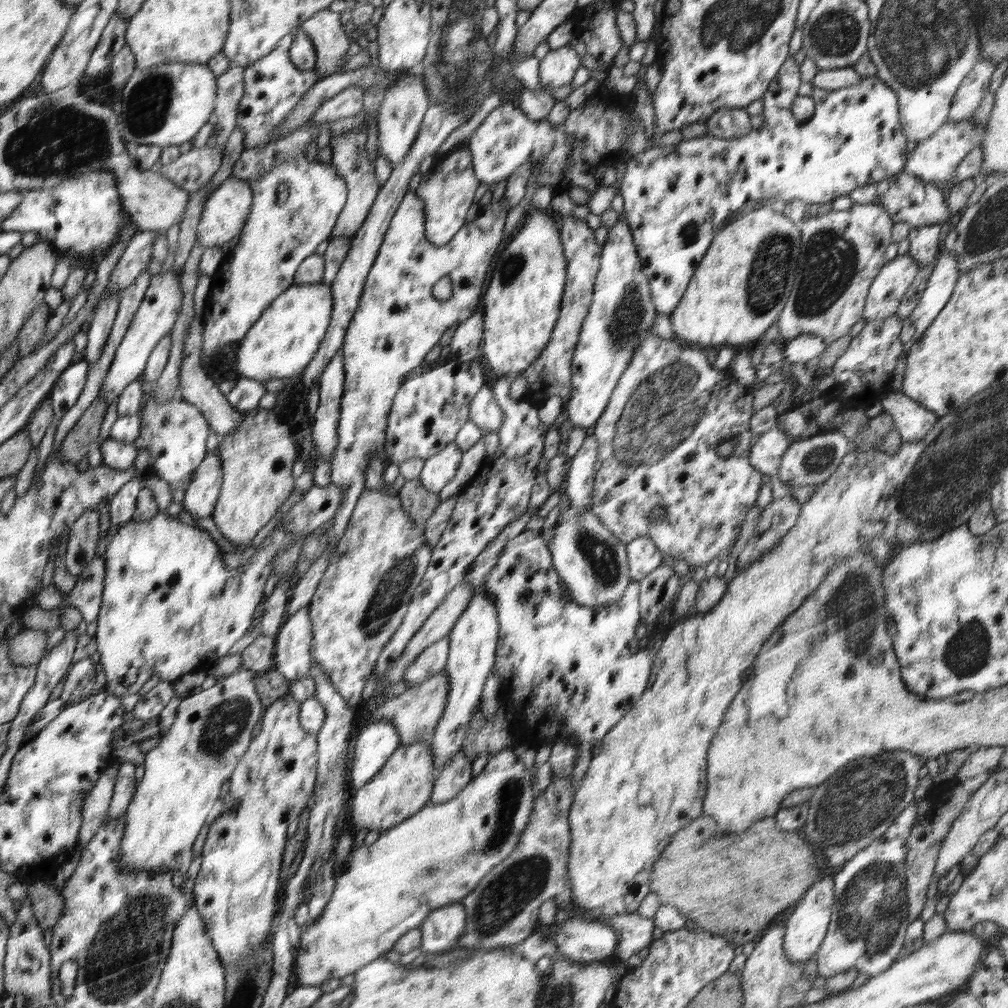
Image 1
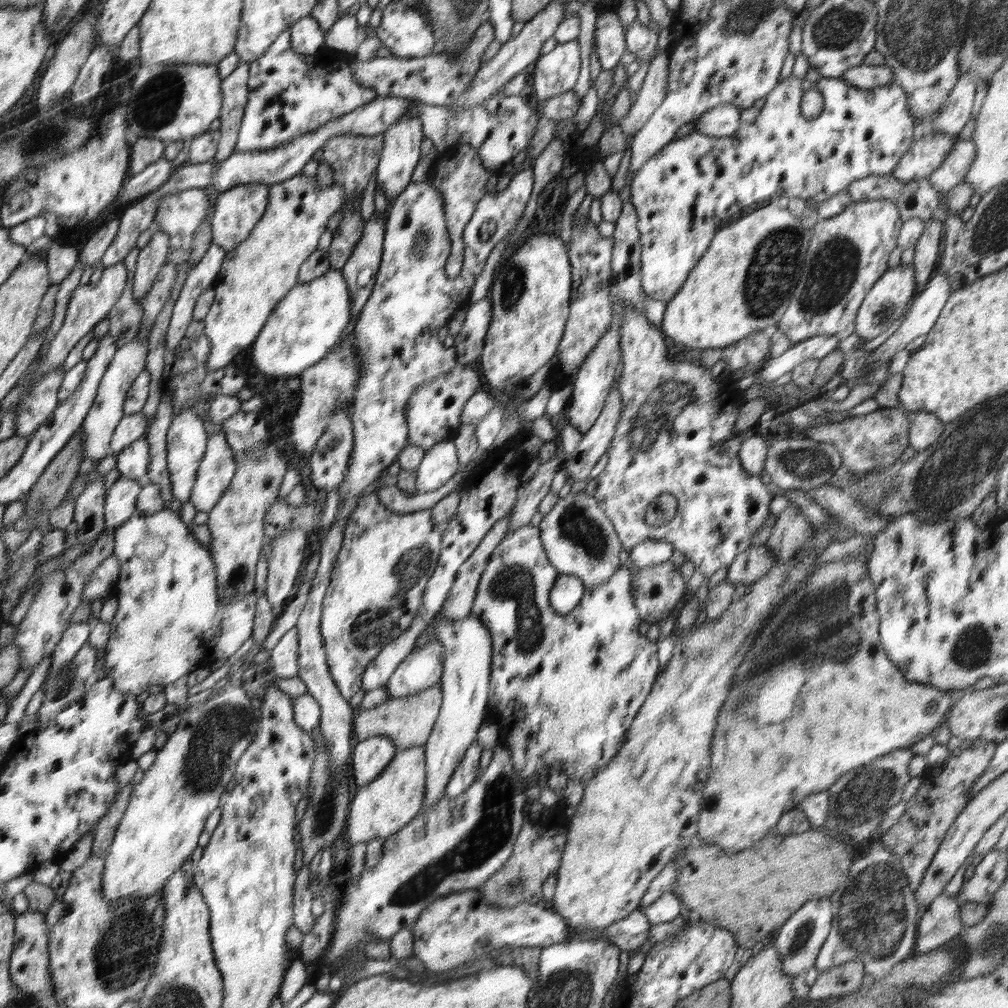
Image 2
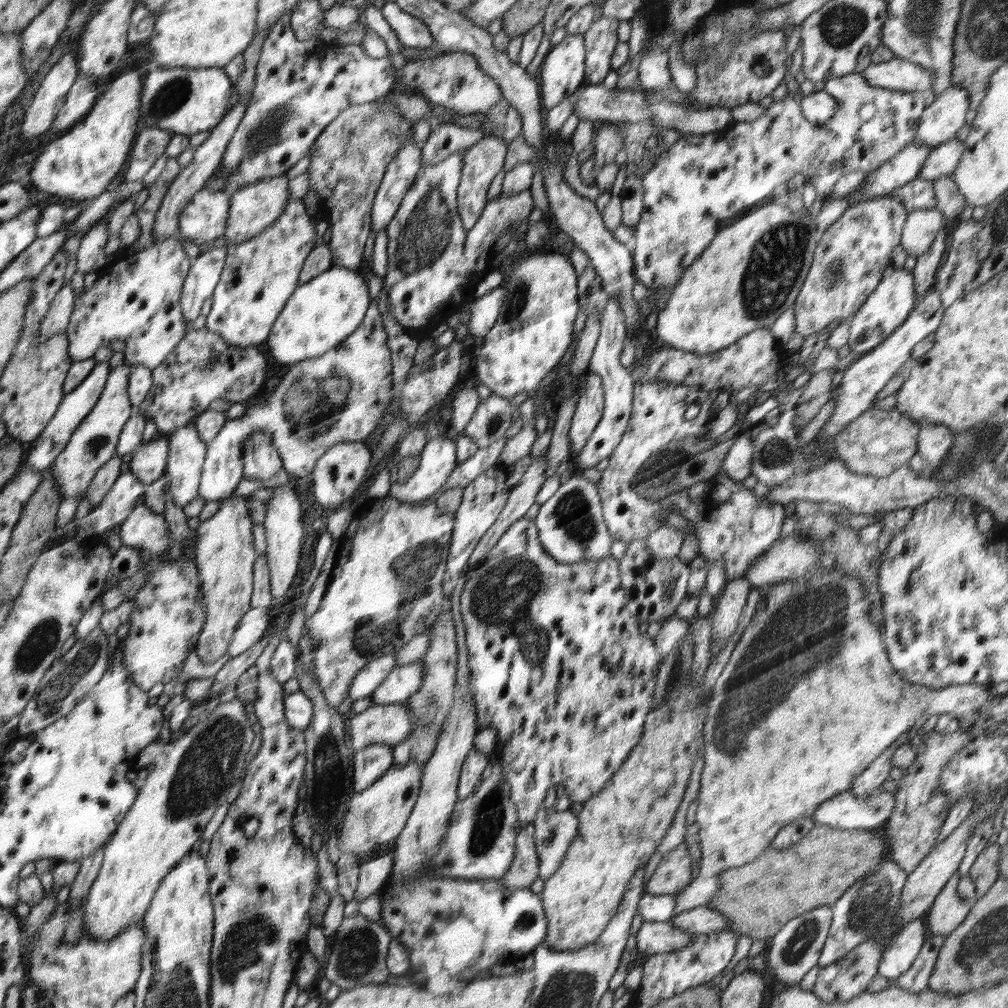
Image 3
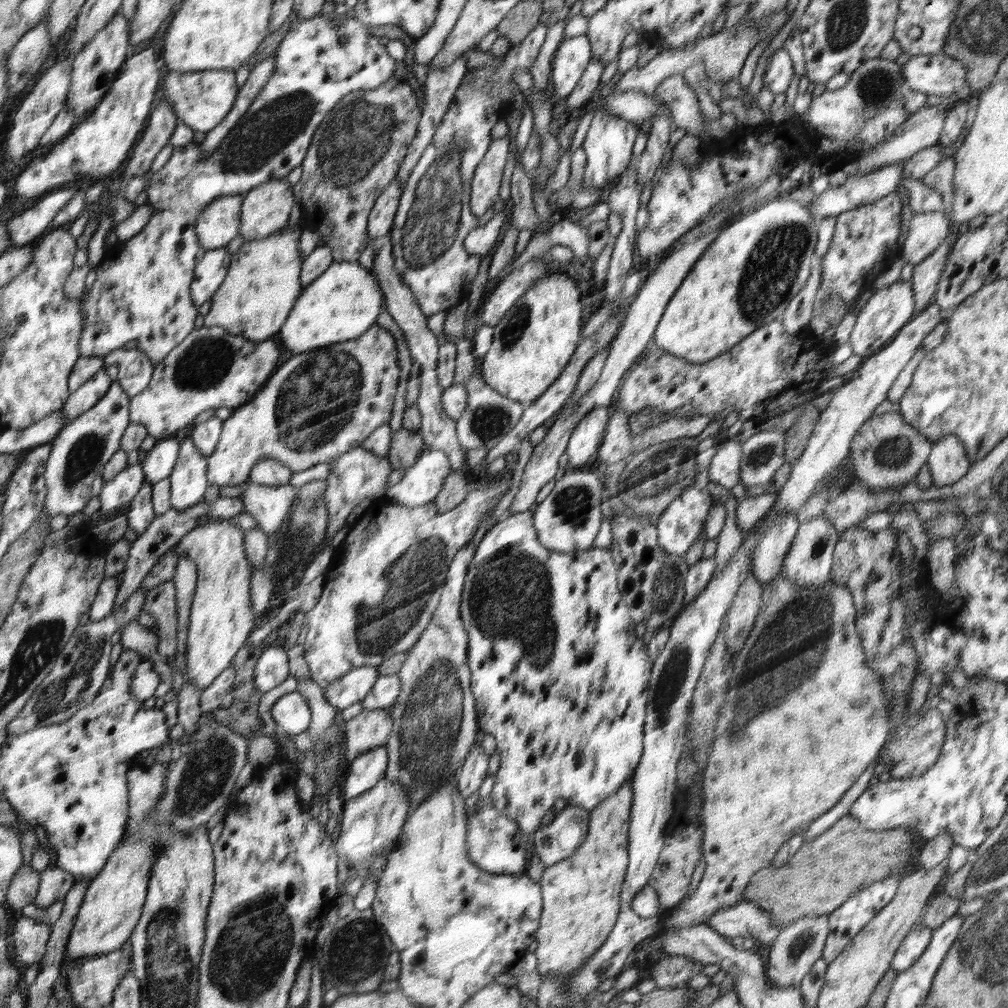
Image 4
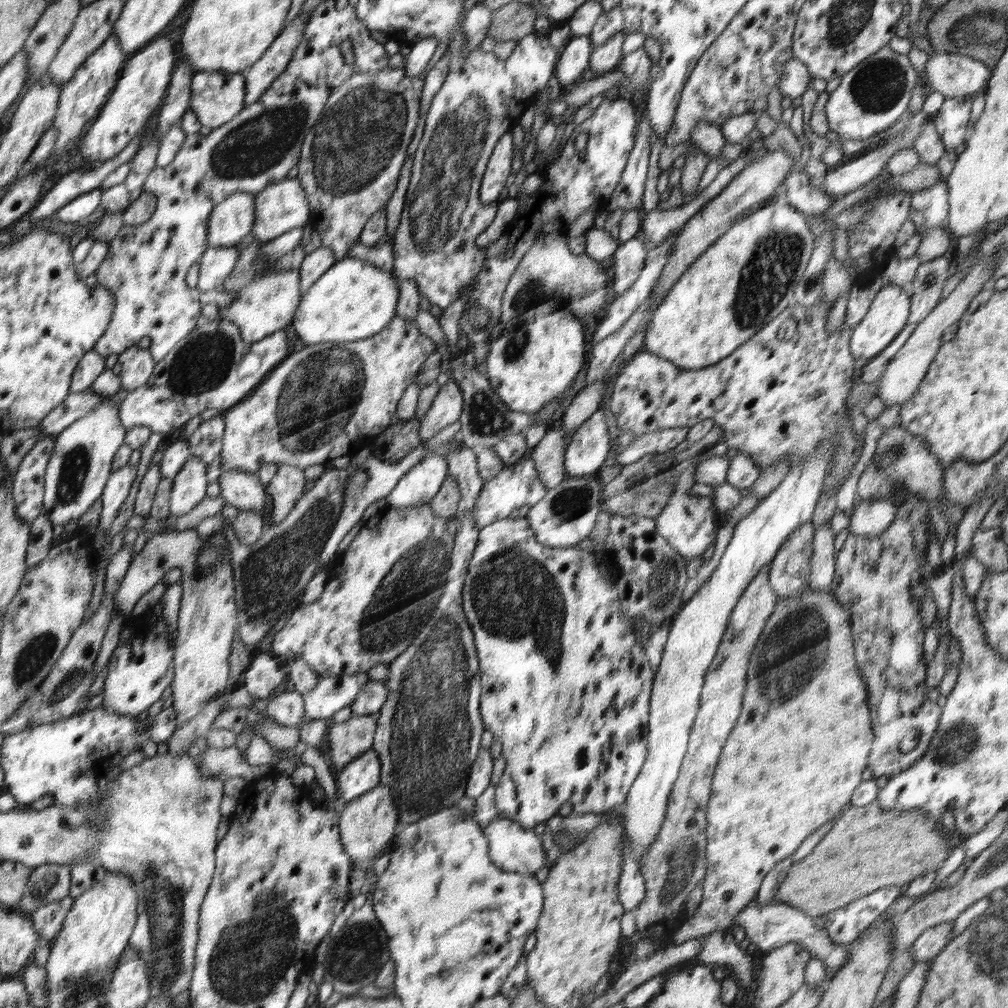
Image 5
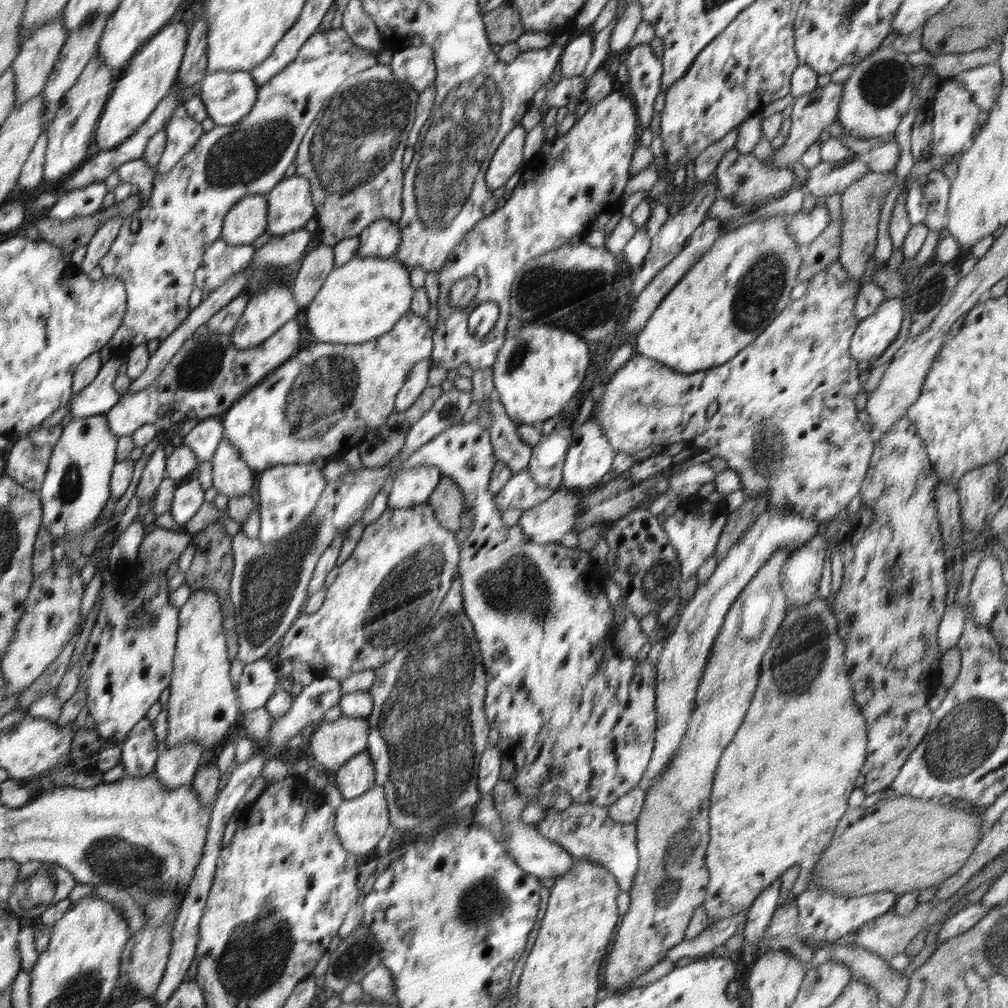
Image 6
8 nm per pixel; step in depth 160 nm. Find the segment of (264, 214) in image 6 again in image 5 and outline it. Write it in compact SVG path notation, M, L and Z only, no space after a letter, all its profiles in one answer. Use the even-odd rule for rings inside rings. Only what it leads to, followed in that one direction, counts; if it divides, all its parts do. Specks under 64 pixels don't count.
M253 193L228 195L210 214L207 244L212 247L236 246L252 232L257 216L257 202Z

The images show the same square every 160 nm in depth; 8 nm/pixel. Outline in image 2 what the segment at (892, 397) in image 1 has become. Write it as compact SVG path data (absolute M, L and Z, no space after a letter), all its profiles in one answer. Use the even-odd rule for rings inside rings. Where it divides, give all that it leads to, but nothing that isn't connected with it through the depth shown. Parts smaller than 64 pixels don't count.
M907 412L910 417L908 445L916 451L923 451L935 445L944 434L944 426L935 415L926 412Z

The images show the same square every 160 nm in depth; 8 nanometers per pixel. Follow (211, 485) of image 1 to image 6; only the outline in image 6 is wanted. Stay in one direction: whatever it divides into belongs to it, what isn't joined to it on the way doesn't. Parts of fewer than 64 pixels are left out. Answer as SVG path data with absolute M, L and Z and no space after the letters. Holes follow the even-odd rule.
M408 311L386 334L379 336L378 339L372 339L365 343L352 344L352 343L332 343L332 344L312 344L304 350L300 350L298 354L294 354L287 360L282 366L272 371L266 379L261 380L256 388L252 388L246 395L242 396L242 399L232 406L231 411L224 416L223 422L223 436L232 442L232 445L236 446L236 449L240 450L244 460L251 466L252 471L260 471L261 473L266 471L269 467L275 467L276 465L284 464L303 464L313 463L315 458L336 457L343 454L343 448L345 442L352 442L353 447L358 445L366 437L366 434L372 432L372 430L378 429L380 426L386 424L389 416L395 412L395 399L398 391L402 388L411 367L421 360L431 358L433 351L433 330L428 324L426 316L418 316L412 311Z

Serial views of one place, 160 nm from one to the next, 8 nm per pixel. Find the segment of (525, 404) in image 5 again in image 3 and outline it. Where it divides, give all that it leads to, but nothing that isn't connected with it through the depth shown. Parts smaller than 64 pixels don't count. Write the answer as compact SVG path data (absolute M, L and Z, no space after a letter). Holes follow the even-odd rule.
M534 250L522 260L501 284L506 289L504 302L496 322L482 338L483 345L475 364L479 383L488 386L491 392L511 400L520 392L533 394L540 388L540 381L554 370L572 342L572 326L580 310L578 304L577 276L568 255L560 251Z

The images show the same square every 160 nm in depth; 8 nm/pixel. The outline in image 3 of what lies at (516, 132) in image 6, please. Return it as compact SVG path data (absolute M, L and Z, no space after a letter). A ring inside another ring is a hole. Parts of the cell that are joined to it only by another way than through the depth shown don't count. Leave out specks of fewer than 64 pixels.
M488 136L480 139L474 146L467 148L463 154L463 167L457 188L457 202L459 217L466 232L476 224L489 201L488 187L494 180L494 176L503 170L507 146L508 144L501 136Z

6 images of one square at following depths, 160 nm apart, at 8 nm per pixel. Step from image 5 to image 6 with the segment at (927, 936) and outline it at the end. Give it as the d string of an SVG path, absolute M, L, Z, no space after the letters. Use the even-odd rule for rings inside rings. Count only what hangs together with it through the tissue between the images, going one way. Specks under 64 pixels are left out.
M980 902L969 904L964 910L956 912L952 918L948 918L948 920L942 924L942 928L940 928L940 932L938 932L936 936L938 945L940 946L946 943L946 940L953 936L960 935L966 932L966 930L970 930L970 928L975 926L979 920L982 920L986 914L990 914L992 910L996 910L998 906L1004 906L1005 904L1006 902L990 904L990 906Z

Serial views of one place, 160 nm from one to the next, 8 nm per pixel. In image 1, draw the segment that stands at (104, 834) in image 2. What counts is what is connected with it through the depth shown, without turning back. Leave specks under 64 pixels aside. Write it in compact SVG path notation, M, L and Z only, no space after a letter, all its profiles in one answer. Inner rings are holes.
M132 761L119 762L117 781L115 784L112 800L109 804L109 814L107 821L119 819L125 814L125 810L130 804L130 801L133 799L133 793L135 792L136 788L136 778L134 777L136 768L137 764L134 764Z

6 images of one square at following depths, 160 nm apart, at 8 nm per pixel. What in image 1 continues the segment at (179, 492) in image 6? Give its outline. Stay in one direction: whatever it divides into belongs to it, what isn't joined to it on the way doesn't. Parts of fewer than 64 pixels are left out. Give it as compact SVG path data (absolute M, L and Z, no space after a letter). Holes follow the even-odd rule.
M148 390L143 409L138 413L142 419L142 430L138 438L133 441L138 450L148 449L152 461L154 476L165 480L173 490L176 486L186 486L195 478L194 470L198 470L198 464L206 456L206 438L210 434L208 421L200 414L196 405L183 401L179 396L170 400L168 404L156 404L152 392Z

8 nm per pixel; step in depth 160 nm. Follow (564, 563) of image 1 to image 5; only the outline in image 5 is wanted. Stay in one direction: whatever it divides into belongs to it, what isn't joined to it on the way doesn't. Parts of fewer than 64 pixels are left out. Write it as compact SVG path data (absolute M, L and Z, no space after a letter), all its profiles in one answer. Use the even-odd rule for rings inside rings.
M595 476L568 477L558 486L548 489L544 498L530 507L526 518L536 541L549 548L578 546L587 539L599 515L601 485Z

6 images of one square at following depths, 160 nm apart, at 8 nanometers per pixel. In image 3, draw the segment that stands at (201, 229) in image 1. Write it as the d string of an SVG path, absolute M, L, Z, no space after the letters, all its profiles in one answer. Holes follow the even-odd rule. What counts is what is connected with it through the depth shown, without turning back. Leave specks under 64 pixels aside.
M286 174L277 177L260 179L256 183L247 184L232 193L231 216L228 218L224 238L229 245L237 245L259 235L283 215L289 203L288 177Z

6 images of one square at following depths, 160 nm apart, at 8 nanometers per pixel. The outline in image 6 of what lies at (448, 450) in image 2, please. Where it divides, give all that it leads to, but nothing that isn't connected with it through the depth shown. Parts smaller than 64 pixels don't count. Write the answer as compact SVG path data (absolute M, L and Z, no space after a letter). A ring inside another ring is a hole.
M433 465L414 467L396 475L389 492L387 508L408 508L426 503L440 483L440 470Z

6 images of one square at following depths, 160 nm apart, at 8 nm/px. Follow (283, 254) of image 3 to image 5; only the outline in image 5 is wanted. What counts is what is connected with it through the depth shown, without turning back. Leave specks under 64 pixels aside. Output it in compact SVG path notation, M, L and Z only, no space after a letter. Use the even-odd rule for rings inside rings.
M255 240L241 250L239 260L231 276L222 284L224 292L236 292L236 297L229 306L220 307L219 318L213 322L224 320L234 327L240 328L243 339L256 343L266 339L276 331L282 331L294 318L300 304L300 276L298 269L286 271L267 271L266 263L257 263L257 256L264 242Z

